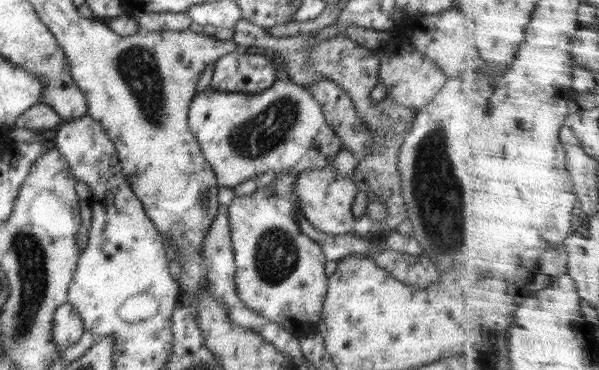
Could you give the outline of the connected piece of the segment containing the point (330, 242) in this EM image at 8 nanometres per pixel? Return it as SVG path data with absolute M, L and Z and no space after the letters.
M303 215L296 216L300 231L315 241L324 252L326 261L340 261L346 256L370 257L376 243L364 240L352 232L342 235L330 235L318 231Z

